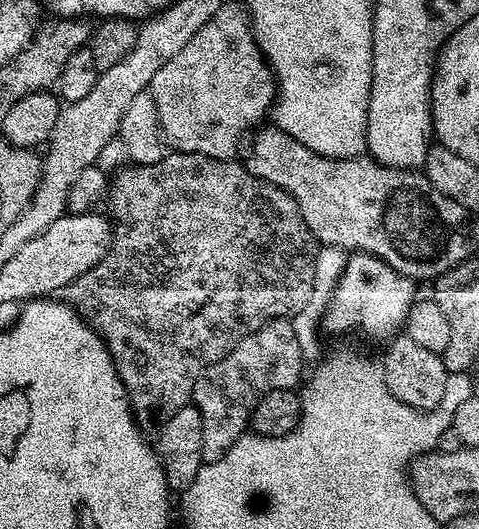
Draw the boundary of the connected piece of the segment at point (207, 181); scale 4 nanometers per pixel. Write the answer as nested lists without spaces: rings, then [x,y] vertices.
[[[171,150],[160,161],[156,161],[156,165],[126,165],[114,176],[108,187],[108,215],[116,224],[112,231],[110,247],[104,258],[92,265],[92,269],[88,269],[88,273],[76,277],[76,281],[67,285],[64,299],[97,335],[101,335],[114,367],[118,370],[126,396],[130,399],[135,423],[143,435],[154,437],[164,425],[168,425],[169,419],[175,413],[180,413],[180,409],[184,409],[193,400],[196,381],[206,368],[223,359],[237,343],[244,341],[244,337],[256,333],[268,321],[290,319],[306,308],[308,301],[312,301],[314,292],[316,257],[320,244],[308,229],[296,201],[287,191],[256,177],[241,162],[234,159],[213,159],[207,155]]]

